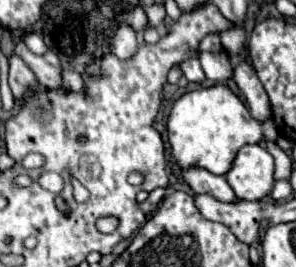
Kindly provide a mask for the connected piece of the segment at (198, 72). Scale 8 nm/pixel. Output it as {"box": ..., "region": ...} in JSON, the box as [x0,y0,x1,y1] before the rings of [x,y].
{"box":[180,60,206,82],"region":[[[184,60],[184,62],[180,64],[180,68],[182,68],[184,76],[186,76],[190,82],[202,82],[202,80],[206,78],[198,60]]]}

